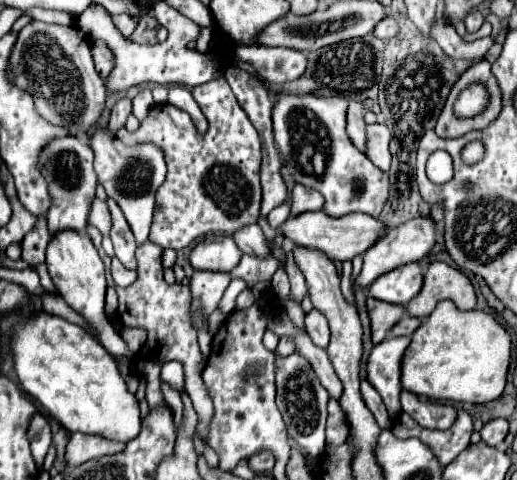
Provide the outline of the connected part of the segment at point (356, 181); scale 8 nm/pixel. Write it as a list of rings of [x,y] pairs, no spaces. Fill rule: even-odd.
[[[276,94],[272,110],[276,148],[284,160],[284,166],[294,170],[292,178],[318,190],[324,196],[324,212],[328,216],[344,216],[350,212],[364,212],[374,218],[380,216],[384,202],[388,200],[390,180],[388,174],[378,170],[366,154],[362,154],[346,132],[348,100],[342,96],[294,96]]]

